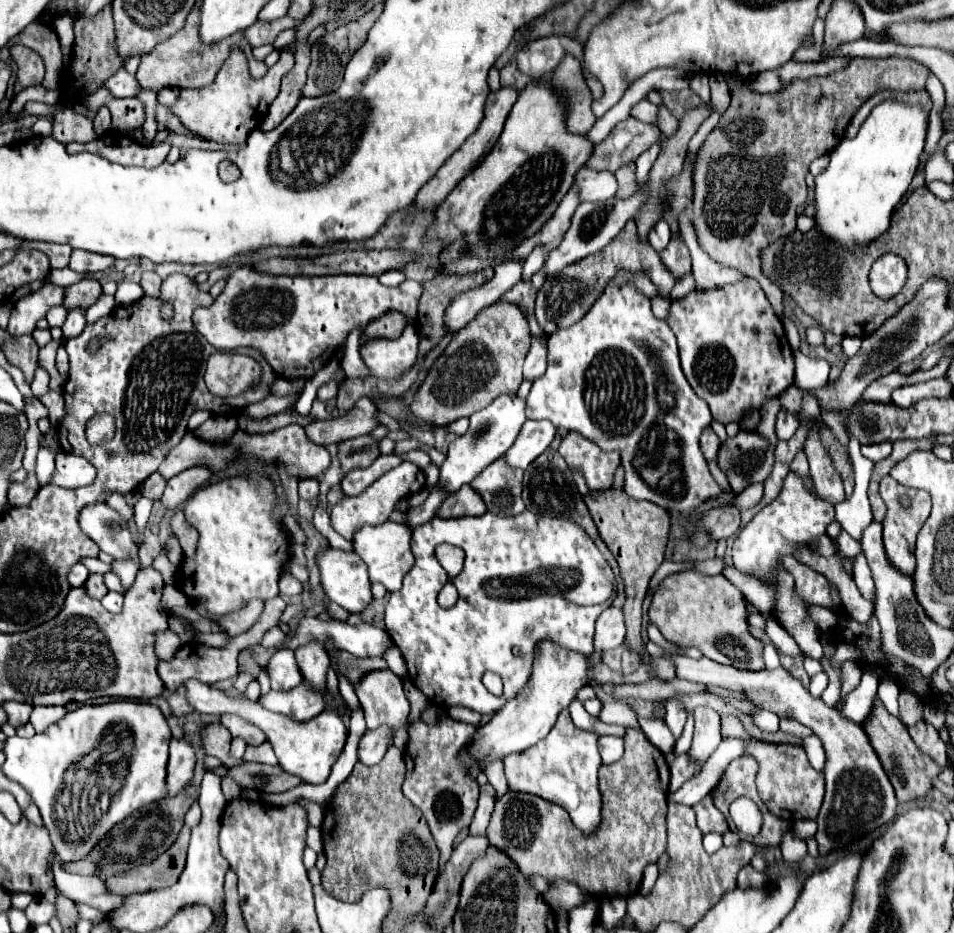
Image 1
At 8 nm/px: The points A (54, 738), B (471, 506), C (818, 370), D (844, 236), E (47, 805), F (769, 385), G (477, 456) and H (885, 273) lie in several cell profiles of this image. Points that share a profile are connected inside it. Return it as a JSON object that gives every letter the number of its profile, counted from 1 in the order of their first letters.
{"A":1,"B":2,"C":3,"D":4,"E":1,"F":5,"G":6,"H":7}

